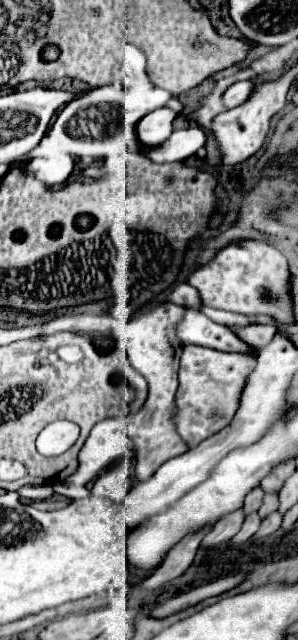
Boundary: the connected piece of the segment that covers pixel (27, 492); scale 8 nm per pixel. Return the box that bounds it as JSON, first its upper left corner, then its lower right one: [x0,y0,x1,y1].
[19,486,53,500]

